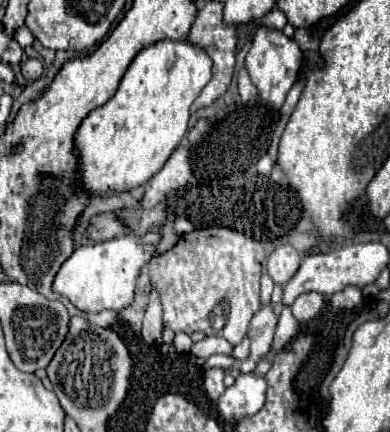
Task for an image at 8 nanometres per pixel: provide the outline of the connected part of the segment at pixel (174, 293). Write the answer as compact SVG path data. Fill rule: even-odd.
M228 227L195 228L192 233L184 233L178 243L162 255L156 255L148 269L152 287L158 291L164 307L164 327L170 327L174 333L202 331L204 335L220 335L238 345L246 331L250 317L260 309L260 273L266 263L266 253L258 241L246 237Z

